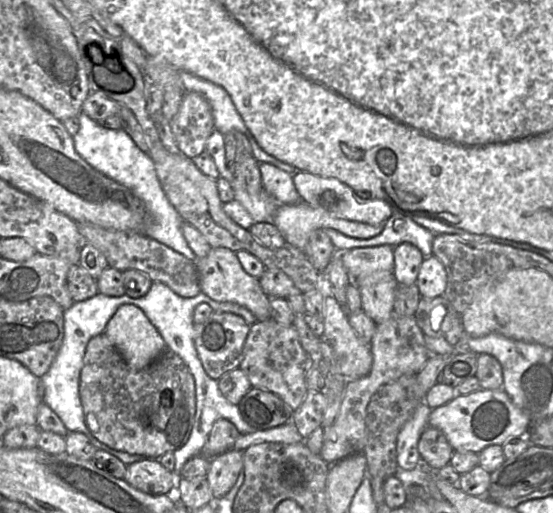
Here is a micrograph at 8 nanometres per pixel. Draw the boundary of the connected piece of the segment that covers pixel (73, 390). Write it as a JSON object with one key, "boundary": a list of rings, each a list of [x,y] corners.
{"boundary":[[[97,293],[95,296],[86,299],[84,301],[74,302],[70,308],[64,310],[64,338],[61,348],[55,360],[53,361],[52,365],[50,366],[49,370],[40,378],[40,383],[42,386],[42,401],[45,402],[60,417],[68,432],[80,432],[85,434],[97,449],[106,451],[111,455],[117,457],[126,466],[134,462],[142,461],[143,459],[153,459],[153,458],[147,458],[141,455],[131,455],[123,451],[117,451],[115,449],[108,447],[107,445],[96,439],[92,435],[92,433],[90,432],[89,428],[85,423],[84,411],[79,394],[79,384],[80,384],[80,374],[83,367],[83,358],[89,340],[92,337],[103,333],[105,331],[108,321],[117,311],[117,309],[123,304],[129,304],[128,302],[131,302],[131,305],[136,304],[134,303],[134,298],[129,297],[126,294],[119,297],[115,297],[115,296],[108,296],[101,293]]]}

